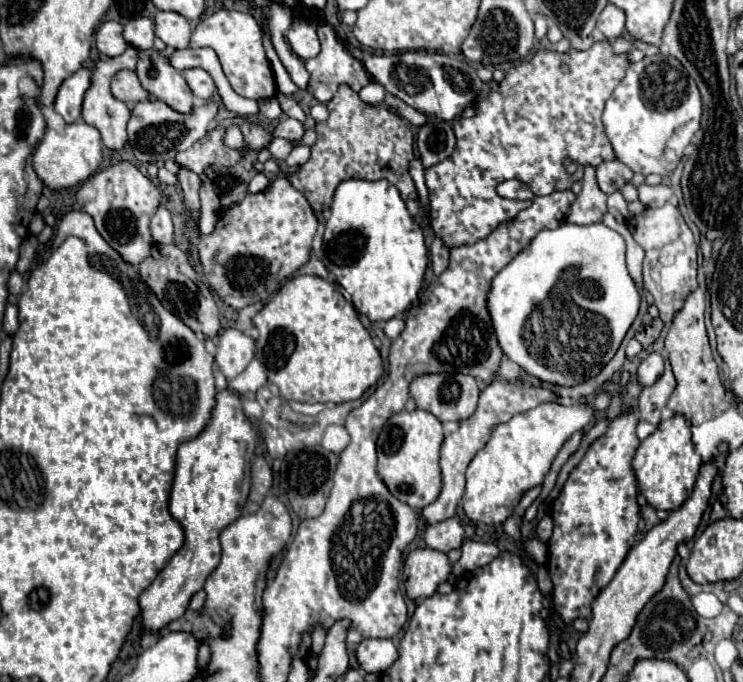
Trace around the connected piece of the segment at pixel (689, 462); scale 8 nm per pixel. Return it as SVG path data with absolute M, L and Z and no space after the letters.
M673 415L659 423L657 431L653 431L645 441L641 441L635 457L633 457L633 471L637 477L639 491L645 495L649 505L655 509L673 511L683 505L683 501L693 491L701 459L695 453L691 441L691 427L683 415Z

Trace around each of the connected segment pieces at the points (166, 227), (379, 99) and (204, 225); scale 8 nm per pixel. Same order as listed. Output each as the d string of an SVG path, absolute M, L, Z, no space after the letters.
M159 205L155 215L151 217L151 235L155 243L171 243L173 241L173 219L165 205Z
M371 81L369 85L365 85L361 91L359 91L359 97L369 103L369 105L379 105L383 103L383 97L385 97L385 87L377 81Z
M213 177L205 179L199 191L201 197L201 219L199 219L199 233L209 235L215 229L217 213L219 213L219 195L213 189Z

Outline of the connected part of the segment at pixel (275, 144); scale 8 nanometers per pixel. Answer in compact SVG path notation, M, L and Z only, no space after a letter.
M273 139L269 145L269 151L271 151L273 159L277 159L277 161L285 161L287 155L291 153L291 149L293 149L293 143L287 139Z

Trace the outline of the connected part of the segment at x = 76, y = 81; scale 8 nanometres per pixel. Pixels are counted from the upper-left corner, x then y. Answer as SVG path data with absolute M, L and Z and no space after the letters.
M81 67L77 73L73 73L69 79L63 81L55 99L55 111L67 123L75 123L81 119L81 105L87 89L91 87L91 79L93 79L93 69Z

